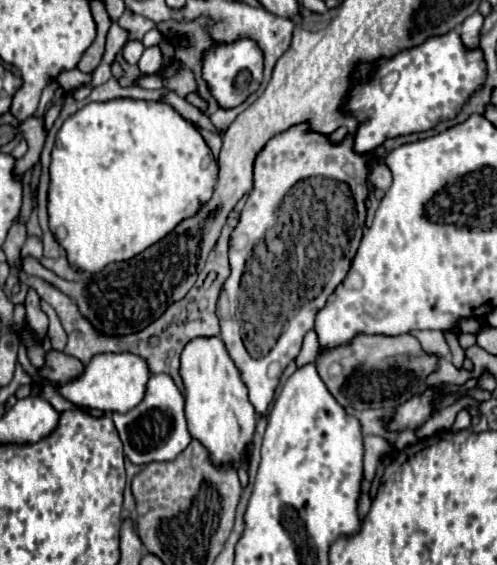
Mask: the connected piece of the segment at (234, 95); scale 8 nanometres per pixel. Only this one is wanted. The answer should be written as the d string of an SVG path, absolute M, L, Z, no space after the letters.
M238 39L234 43L222 43L218 47L210 47L202 57L202 79L206 81L212 97L218 101L222 109L238 107L252 95L262 83L264 69L264 53L252 39Z

